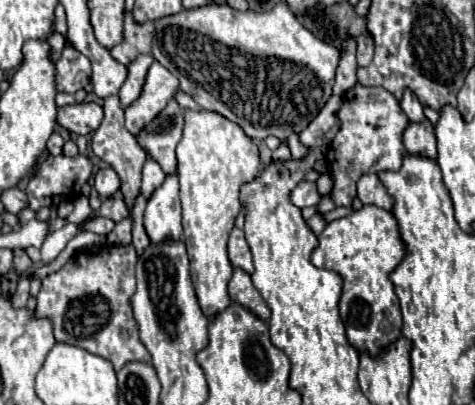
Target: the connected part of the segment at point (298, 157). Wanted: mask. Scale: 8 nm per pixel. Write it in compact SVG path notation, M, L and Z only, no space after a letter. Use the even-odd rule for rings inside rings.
M292 135L292 137L288 139L288 145L290 145L290 151L292 151L292 159L294 159L294 161L302 161L302 159L310 153L310 149L306 149L304 145L298 143L298 137L296 137L296 135Z

